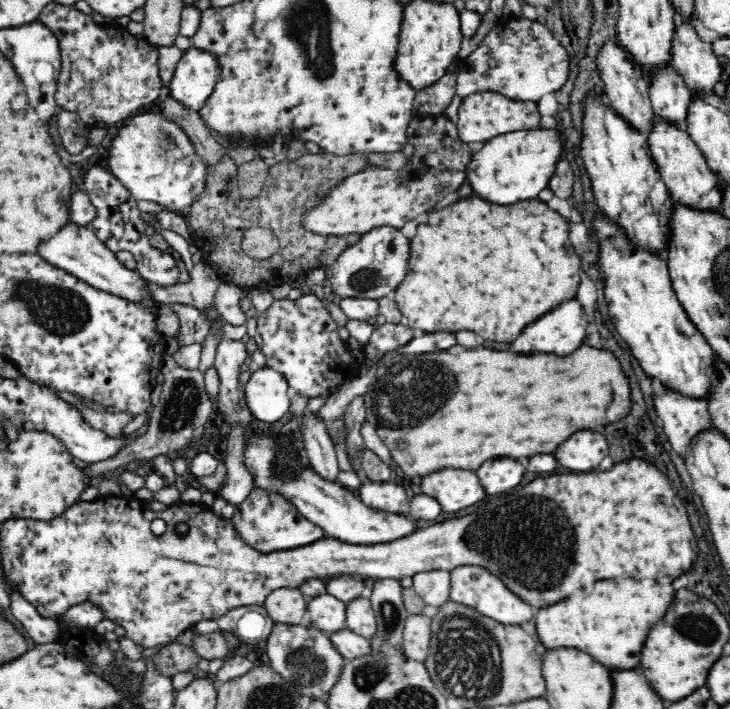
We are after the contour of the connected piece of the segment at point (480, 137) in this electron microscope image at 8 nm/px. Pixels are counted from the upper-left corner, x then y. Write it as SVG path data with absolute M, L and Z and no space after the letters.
M482 91L461 100L458 109L458 122L455 125L459 137L464 142L483 142L491 138L514 132L514 130L534 130L540 128L540 114L537 103L530 101L517 101L500 93Z

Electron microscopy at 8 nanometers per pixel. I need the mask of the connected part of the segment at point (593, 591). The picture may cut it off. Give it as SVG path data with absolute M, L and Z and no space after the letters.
M600 580L594 582L594 586L582 588L580 592L564 598L562 602L546 610L540 610L536 614L536 636L546 649L558 648L558 646L578 648L588 652L594 660L598 660L604 666L630 670L640 662L640 650L646 642L650 628L668 612L672 600L674 600L674 588L666 580L658 580L654 584L648 584L646 580L622 580L622 582Z

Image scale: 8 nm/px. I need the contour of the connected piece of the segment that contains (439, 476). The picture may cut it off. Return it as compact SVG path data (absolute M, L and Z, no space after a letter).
M440 470L421 478L422 493L435 498L444 512L458 512L480 502L486 494L470 470Z

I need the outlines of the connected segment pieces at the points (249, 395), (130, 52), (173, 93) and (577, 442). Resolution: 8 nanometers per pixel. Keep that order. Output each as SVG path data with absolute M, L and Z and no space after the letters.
M267 366L257 368L244 386L244 400L256 421L274 423L289 412L291 399L286 377Z
M48 4L43 8L39 20L54 32L60 45L61 69L55 101L63 110L76 113L82 123L110 130L116 122L123 121L130 114L137 114L144 104L160 98L162 89L166 86L162 83L158 70L159 46L150 44L143 34L131 35L126 26L119 24L97 23L74 5Z
M191 46L184 51L182 58L178 61L172 81L167 86L169 95L185 107L199 111L200 108L204 108L208 96L212 94L219 82L220 74L221 70L218 67L218 62L216 62L216 55L210 53L210 51Z
M592 430L572 434L572 438L568 438L556 450L558 464L572 472L594 472L606 456L608 456L606 438Z

